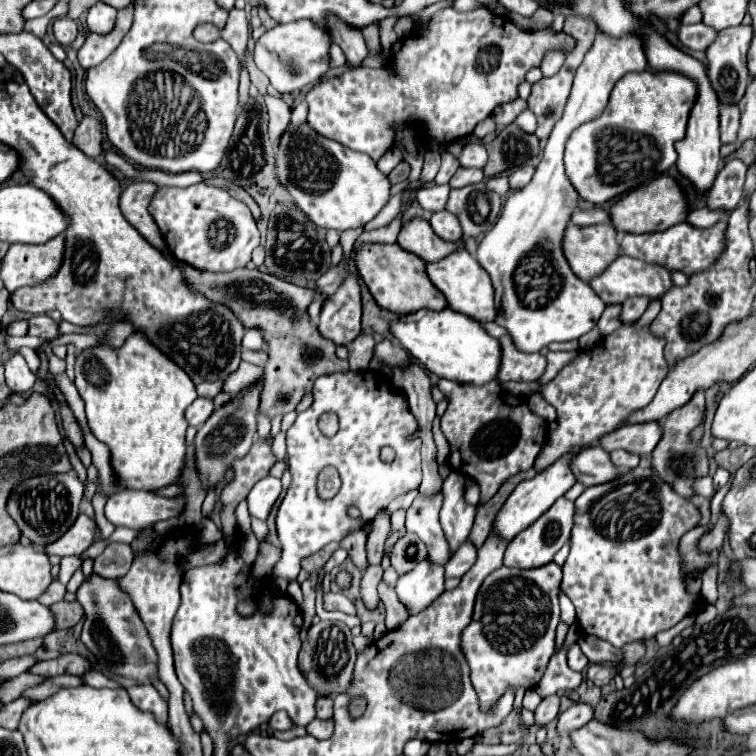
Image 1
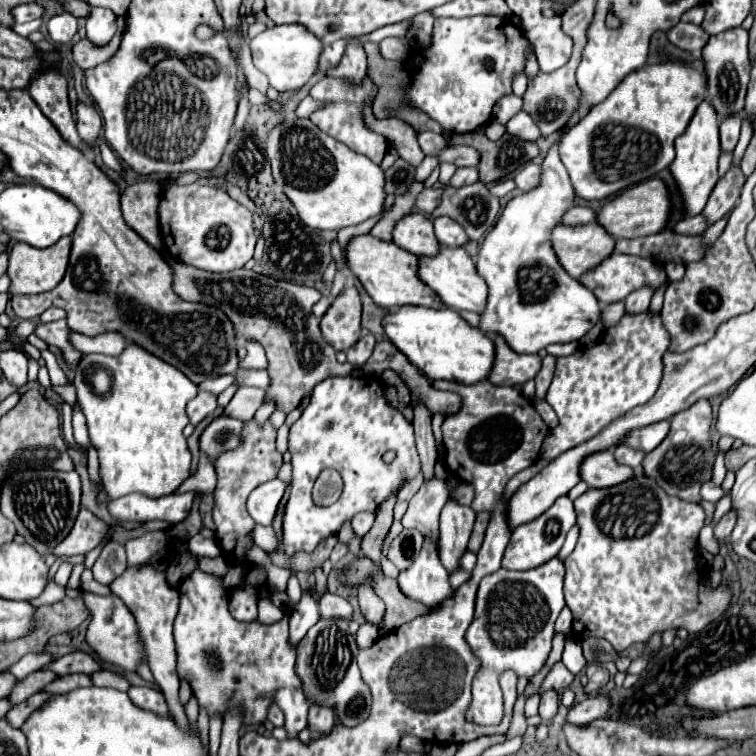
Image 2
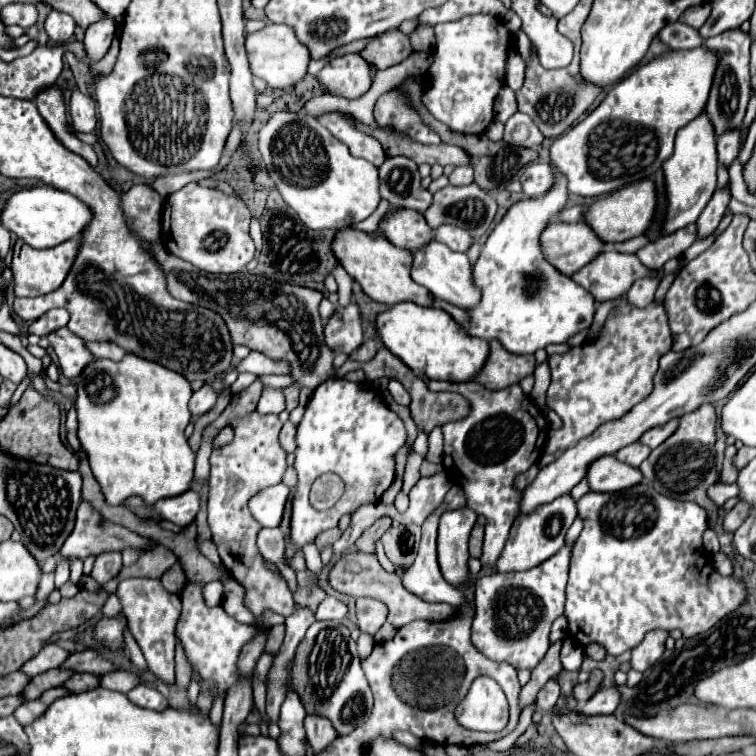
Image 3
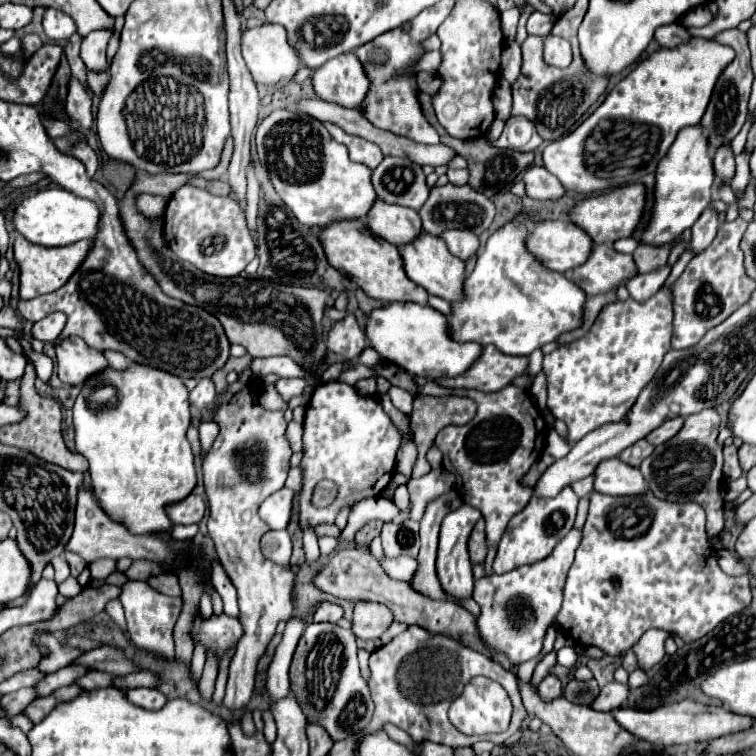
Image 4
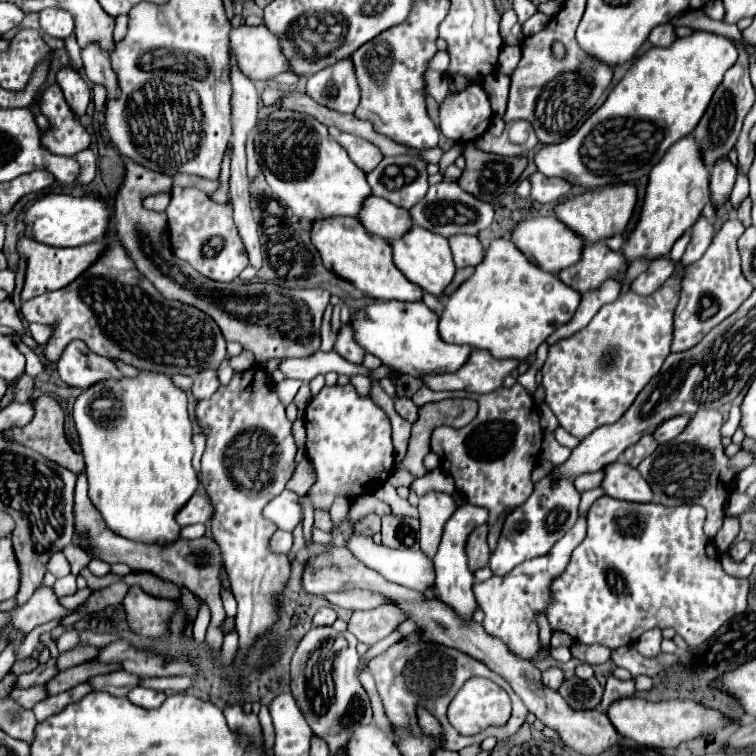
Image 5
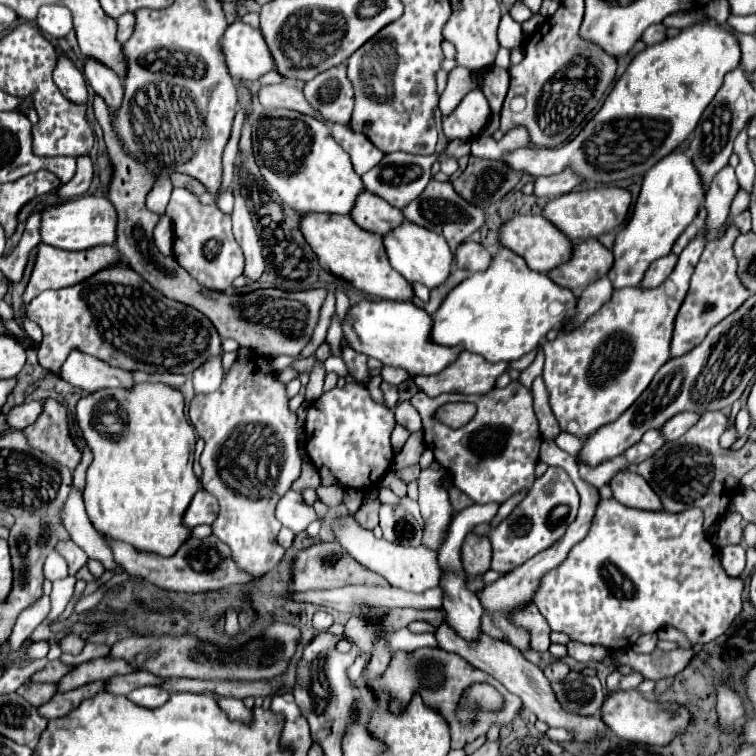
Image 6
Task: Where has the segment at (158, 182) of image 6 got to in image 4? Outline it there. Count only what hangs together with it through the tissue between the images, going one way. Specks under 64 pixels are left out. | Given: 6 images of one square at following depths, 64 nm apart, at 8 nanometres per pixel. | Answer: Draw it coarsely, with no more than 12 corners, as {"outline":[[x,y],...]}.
{"outline":[[140,196],[138,210],[148,218],[160,218],[166,210],[168,198]]}

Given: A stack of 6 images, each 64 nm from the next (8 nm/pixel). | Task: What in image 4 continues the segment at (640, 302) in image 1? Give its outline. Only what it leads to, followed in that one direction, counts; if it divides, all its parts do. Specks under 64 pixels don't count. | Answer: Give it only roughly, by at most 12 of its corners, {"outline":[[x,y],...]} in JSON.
{"outline":[[670,266],[632,278],[632,298],[644,302],[656,294],[670,274]]}

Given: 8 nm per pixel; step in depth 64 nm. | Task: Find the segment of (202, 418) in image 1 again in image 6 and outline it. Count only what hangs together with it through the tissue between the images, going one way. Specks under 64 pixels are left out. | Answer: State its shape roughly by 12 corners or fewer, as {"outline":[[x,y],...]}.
{"outline":[[222,356],[194,370],[194,390],[212,392],[224,378]]}

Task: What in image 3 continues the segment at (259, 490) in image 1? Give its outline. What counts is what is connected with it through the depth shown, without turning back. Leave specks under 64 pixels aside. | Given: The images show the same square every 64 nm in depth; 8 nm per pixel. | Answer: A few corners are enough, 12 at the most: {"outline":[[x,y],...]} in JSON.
{"outline":[[270,486],[250,502],[252,516],[278,528],[290,488]]}

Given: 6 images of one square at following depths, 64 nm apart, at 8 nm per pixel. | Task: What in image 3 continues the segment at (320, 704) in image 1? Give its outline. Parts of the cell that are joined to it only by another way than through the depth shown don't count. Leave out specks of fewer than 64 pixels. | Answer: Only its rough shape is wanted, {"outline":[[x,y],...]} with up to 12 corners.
{"outline":[[306,716],[304,728],[314,754],[336,738],[328,720]]}

